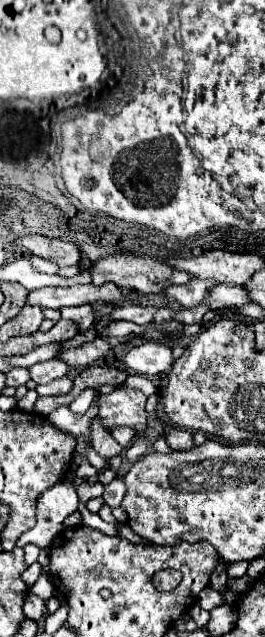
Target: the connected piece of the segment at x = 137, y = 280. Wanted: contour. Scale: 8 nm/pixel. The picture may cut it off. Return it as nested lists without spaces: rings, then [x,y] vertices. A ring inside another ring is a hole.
[[[133,254],[107,256],[107,258],[103,258],[103,260],[99,260],[97,264],[91,266],[91,274],[93,274],[93,284],[95,286],[101,286],[105,282],[113,282],[121,288],[137,290],[137,292],[143,292],[143,294],[163,294],[165,288],[175,286],[175,284],[187,284],[191,280],[189,272],[179,272],[179,270],[167,266],[161,260],[145,258],[145,256],[133,256]]]

